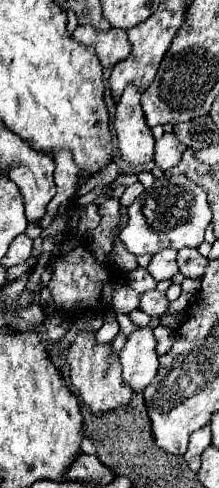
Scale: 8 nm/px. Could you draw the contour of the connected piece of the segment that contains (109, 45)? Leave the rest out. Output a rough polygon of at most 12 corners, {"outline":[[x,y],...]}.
{"outline":[[81,25],[73,37],[93,45],[103,67],[131,53],[127,33]]}

